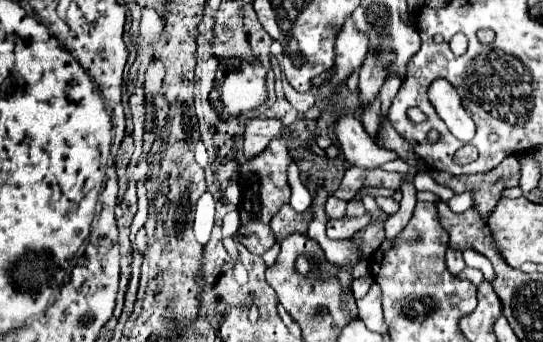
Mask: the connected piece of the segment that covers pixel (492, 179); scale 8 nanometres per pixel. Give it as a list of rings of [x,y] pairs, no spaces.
[[[517,157],[505,159],[503,163],[499,163],[495,169],[491,169],[489,173],[477,173],[477,175],[449,175],[443,171],[429,171],[431,177],[443,185],[453,189],[455,193],[463,193],[467,189],[475,191],[475,203],[473,207],[477,207],[477,211],[481,213],[481,217],[489,217],[491,209],[495,207],[499,193],[503,187],[513,187],[520,180],[520,163]]]

